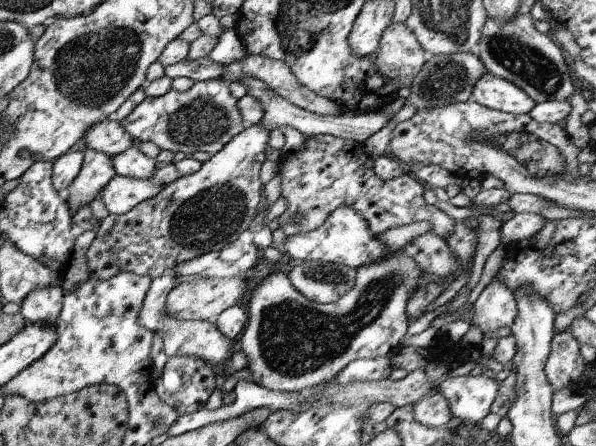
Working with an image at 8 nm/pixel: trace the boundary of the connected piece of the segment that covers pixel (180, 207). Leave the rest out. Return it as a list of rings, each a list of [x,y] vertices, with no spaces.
[[[258,125],[240,130],[220,151],[202,162],[194,173],[180,176],[176,181],[165,185],[156,196],[141,201],[125,214],[108,214],[100,221],[95,237],[85,252],[88,279],[104,281],[117,273],[126,272],[148,276],[153,280],[160,277],[164,270],[170,271],[184,260],[232,245],[237,236],[248,229],[263,201],[258,171],[265,160],[264,149],[269,132],[270,130]]]

